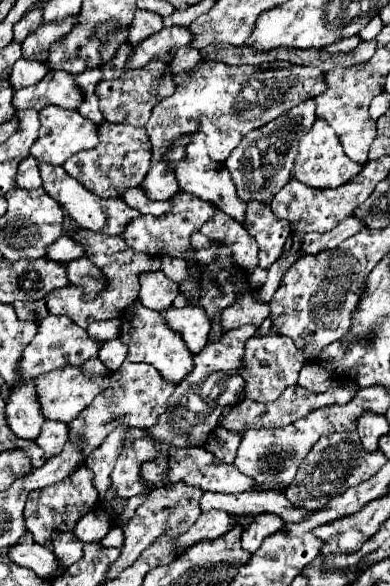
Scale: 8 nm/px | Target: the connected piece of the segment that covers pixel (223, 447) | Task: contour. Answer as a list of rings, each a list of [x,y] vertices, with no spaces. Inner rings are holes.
[[[216,427],[212,431],[212,435],[208,435],[206,441],[200,441],[200,443],[192,443],[190,447],[204,447],[206,451],[210,451],[216,459],[216,463],[234,463],[236,459],[236,451],[238,451],[238,445],[242,441],[242,435],[236,433],[236,431],[226,431],[224,427]]]

